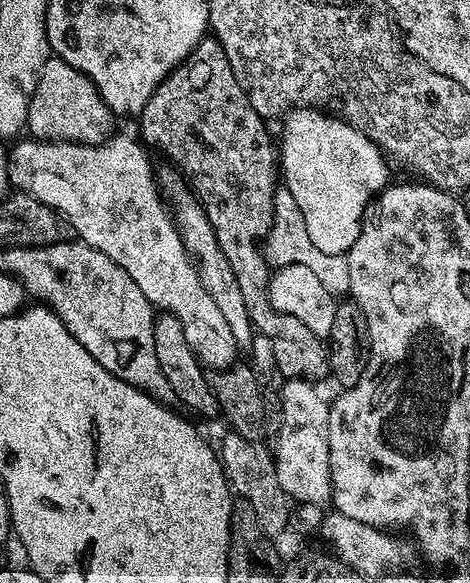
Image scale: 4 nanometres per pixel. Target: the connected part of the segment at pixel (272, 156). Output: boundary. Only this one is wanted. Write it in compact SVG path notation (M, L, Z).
M203 37L185 61L164 78L152 99L148 99L140 115L141 121L141 140L151 150L159 149L170 160L167 162L182 174L207 213L208 223L212 223L212 231L216 233L216 243L220 243L220 251L224 251L224 259L228 259L228 267L232 267L232 275L236 275L236 283L240 283L250 322L257 332L266 336L268 343L272 343L275 370L283 373L281 376L286 379L321 382L321 377L325 378L330 371L327 342L312 335L300 319L284 315L270 305L268 290L272 269L266 263L264 242L274 227L274 193L280 187L280 153L275 138L273 141L266 130L267 122L252 107L244 87L240 87L217 37Z

